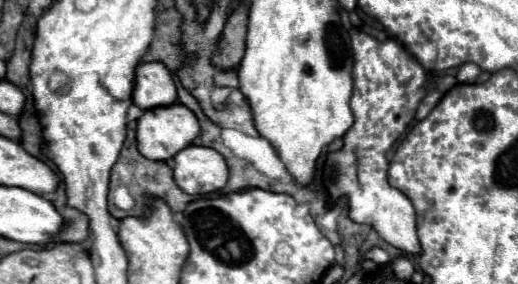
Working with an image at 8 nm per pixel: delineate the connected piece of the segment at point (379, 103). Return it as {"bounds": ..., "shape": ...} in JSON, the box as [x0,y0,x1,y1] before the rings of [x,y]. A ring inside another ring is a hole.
{"bounds":[323,29,435,255],"shape":[[[351,29],[349,35],[351,35],[353,57],[355,57],[355,65],[353,65],[355,87],[353,87],[353,97],[351,97],[351,109],[355,115],[355,123],[343,137],[343,143],[345,143],[343,149],[329,153],[325,157],[323,183],[329,189],[329,195],[333,201],[337,201],[339,197],[349,199],[349,217],[355,223],[371,225],[387,243],[391,243],[393,247],[401,249],[407,255],[421,255],[421,241],[417,237],[417,213],[413,209],[413,203],[399,189],[395,189],[387,183],[387,165],[389,163],[387,163],[385,153],[389,153],[393,143],[405,133],[407,125],[415,117],[415,111],[417,111],[421,99],[431,89],[435,89],[435,85],[429,81],[427,71],[393,39],[377,41],[359,29]]]}

